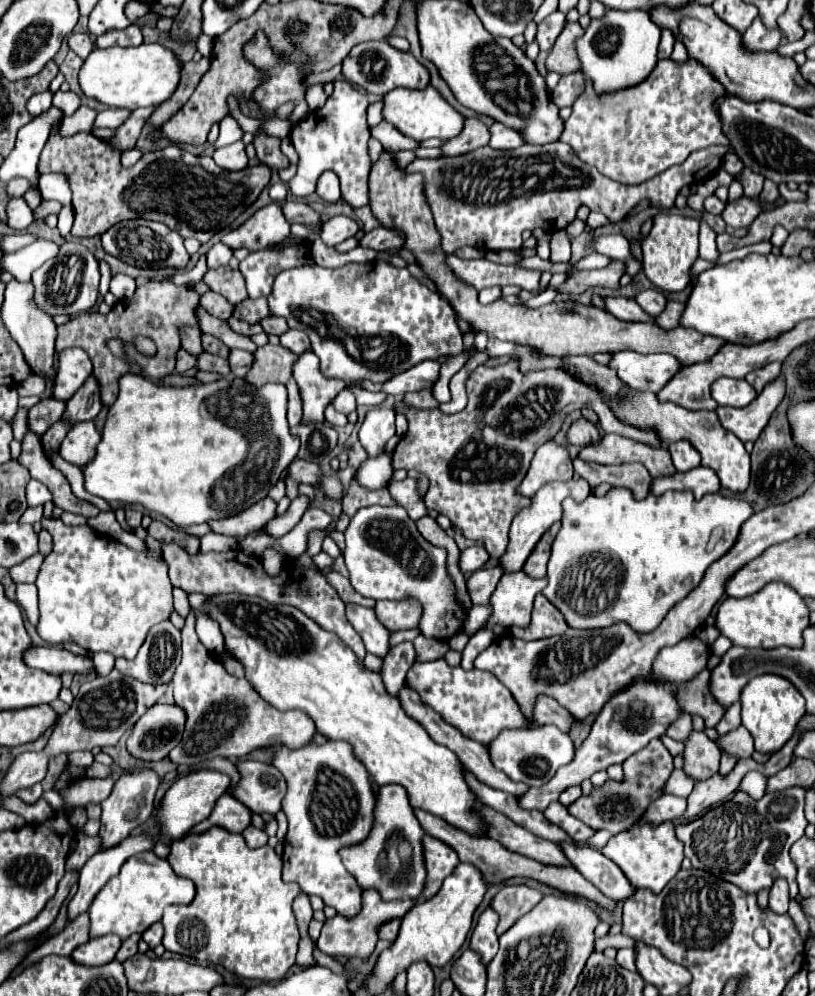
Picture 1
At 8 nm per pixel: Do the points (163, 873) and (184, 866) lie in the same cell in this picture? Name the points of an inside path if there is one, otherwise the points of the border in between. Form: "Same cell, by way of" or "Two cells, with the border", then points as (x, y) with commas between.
Two cells, with the border (161, 921), (167, 906), (190, 904), (196, 894), (193, 881), (184, 876), (179, 876), (171, 868), (167, 860)

